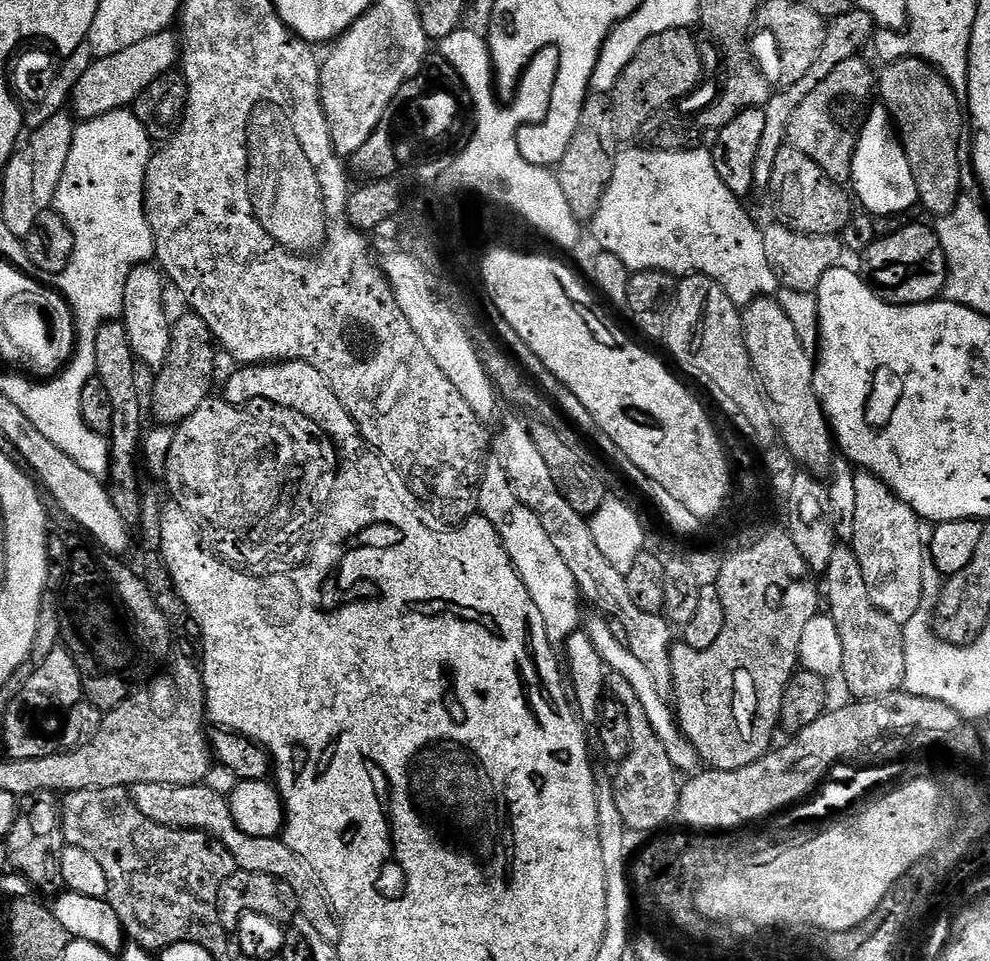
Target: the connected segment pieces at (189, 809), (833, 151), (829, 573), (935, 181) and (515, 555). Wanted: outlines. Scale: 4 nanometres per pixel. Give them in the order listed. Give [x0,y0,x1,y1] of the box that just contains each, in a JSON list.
[[130,784,340,944],[787,55,874,186],[822,546,906,700],[878,59,966,217],[478,458,582,646]]

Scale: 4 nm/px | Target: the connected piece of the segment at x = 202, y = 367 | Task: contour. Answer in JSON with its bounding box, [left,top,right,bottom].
[152,311,216,426]

